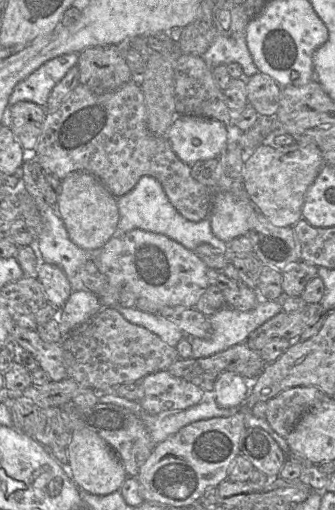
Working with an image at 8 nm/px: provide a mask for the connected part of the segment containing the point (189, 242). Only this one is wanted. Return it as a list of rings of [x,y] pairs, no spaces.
[[[152,176],[141,177],[127,194],[117,198],[117,206],[119,222],[115,235],[124,235],[131,230],[140,229],[164,235],[189,250],[194,250],[201,244],[209,244],[224,254],[229,252],[227,243],[212,232],[208,217],[198,222],[184,218],[171,204],[160,182]]]

